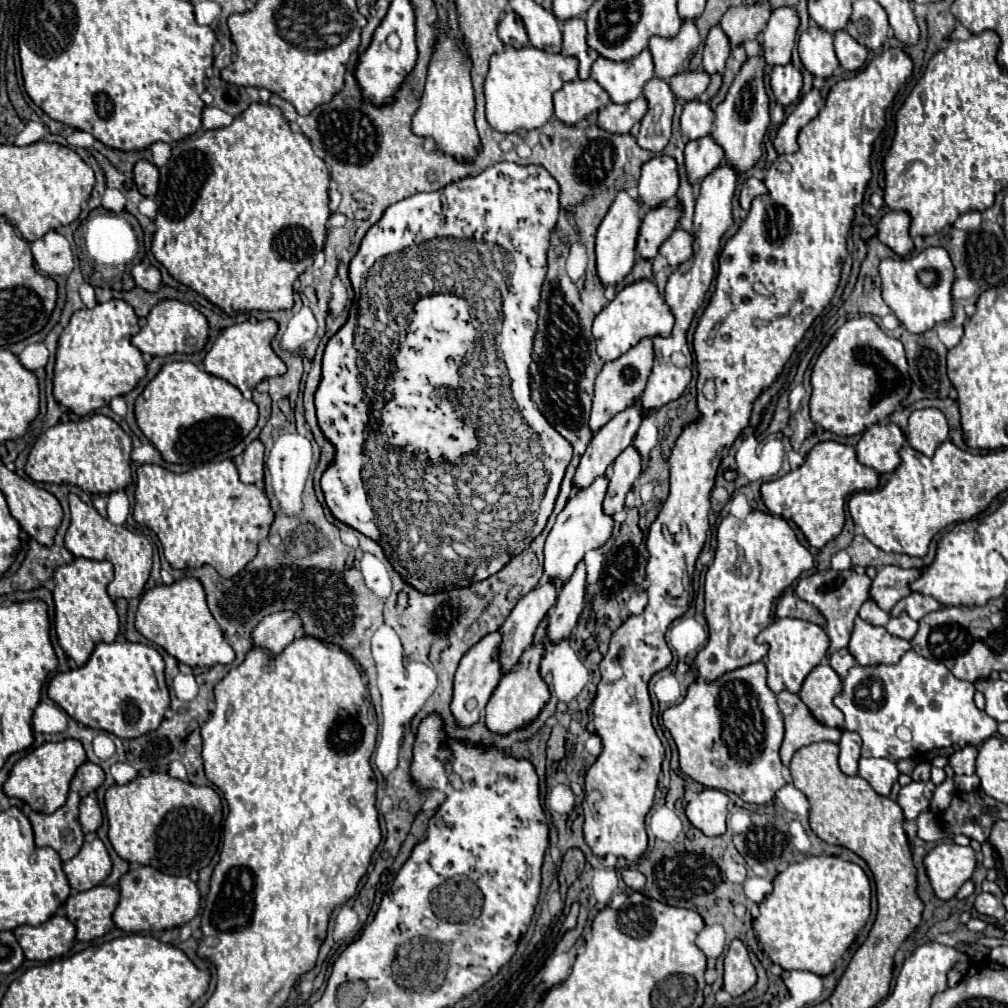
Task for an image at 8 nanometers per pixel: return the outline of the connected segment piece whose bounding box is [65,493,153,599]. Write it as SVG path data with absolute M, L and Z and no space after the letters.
M69 493L69 507L71 507L71 525L65 535L65 545L75 557L85 557L85 559L95 559L95 561L111 561L115 567L115 579L111 581L109 595L111 599L131 599L139 597L143 593L143 587L149 579L151 573L151 557L153 557L153 547L143 535L135 535L127 531L125 527L117 527L103 519L93 505L83 503L75 493Z

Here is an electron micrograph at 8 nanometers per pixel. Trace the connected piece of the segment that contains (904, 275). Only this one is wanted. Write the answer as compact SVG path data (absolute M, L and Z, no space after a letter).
M927 247L913 259L887 257L879 265L883 301L891 307L899 323L911 333L925 333L931 327L953 319L953 297L951 285L955 281L955 269L949 259L947 249Z

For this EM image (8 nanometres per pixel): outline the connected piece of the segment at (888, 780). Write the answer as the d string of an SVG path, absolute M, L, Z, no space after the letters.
M859 759L859 777L863 777L879 795L889 795L891 793L891 787L893 787L893 783L899 779L899 769L897 769L897 765L893 763L893 761L889 761L889 759Z

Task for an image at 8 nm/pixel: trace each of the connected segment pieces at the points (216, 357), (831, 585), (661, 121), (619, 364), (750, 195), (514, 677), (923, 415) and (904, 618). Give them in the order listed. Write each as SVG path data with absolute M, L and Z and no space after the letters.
M273 319L257 321L257 323L247 321L247 323L227 327L217 337L211 351L205 355L205 359L203 359L205 371L215 375L215 377L221 377L221 379L229 381L231 385L235 385L243 393L255 389L255 385L261 383L263 379L283 375L287 371L287 367L285 367L283 359L279 359L277 353L271 347L271 341L277 335L277 329L279 329L279 325Z
M847 569L847 571L821 571L821 573L813 573L809 577L803 577L799 579L797 587L795 587L795 593L799 599L811 603L823 617L825 617L825 631L831 639L831 645L827 649L827 659L847 647L849 643L849 637L851 637L851 631L853 631L853 619L857 617L859 613L859 607L869 599L869 589L871 589L871 579L867 575L859 575L855 573L853 569Z
M653 77L645 89L643 95L647 99L647 115L641 121L641 129L637 135L637 145L647 151L661 153L669 139L671 139L671 121L673 121L673 109L675 109L675 95L669 89L669 85L663 79Z
M643 339L635 347L631 347L625 355L619 359L605 363L597 381L595 381L595 393L593 393L593 409L591 409L591 419L589 419L589 429L591 433L597 433L609 419L613 419L617 413L633 407L639 403L639 397L647 385L649 373L653 367L653 345L651 339Z
M749 177L743 187L741 187L741 195L739 195L739 203L743 209L749 209L751 207L751 201L759 195L765 195L767 193L767 187L763 181L755 179L755 177Z
M531 645L523 657L519 659L519 663L513 667L513 671L509 675L503 675L497 689L493 691L487 709L485 709L485 725L489 731L505 735L511 733L515 729L525 729L529 727L537 715L543 711L543 707L549 701L549 689L545 685L545 681L539 675L539 661L543 655L543 645Z
M939 409L913 411L913 415L909 417L907 435L909 431L911 431L911 441L909 441L911 447L927 457L931 457L935 449L949 437L947 419Z
M899 615L899 617L889 617L889 623L885 625L885 629L901 639L911 641L913 635L917 633L917 621L909 619L909 615Z

